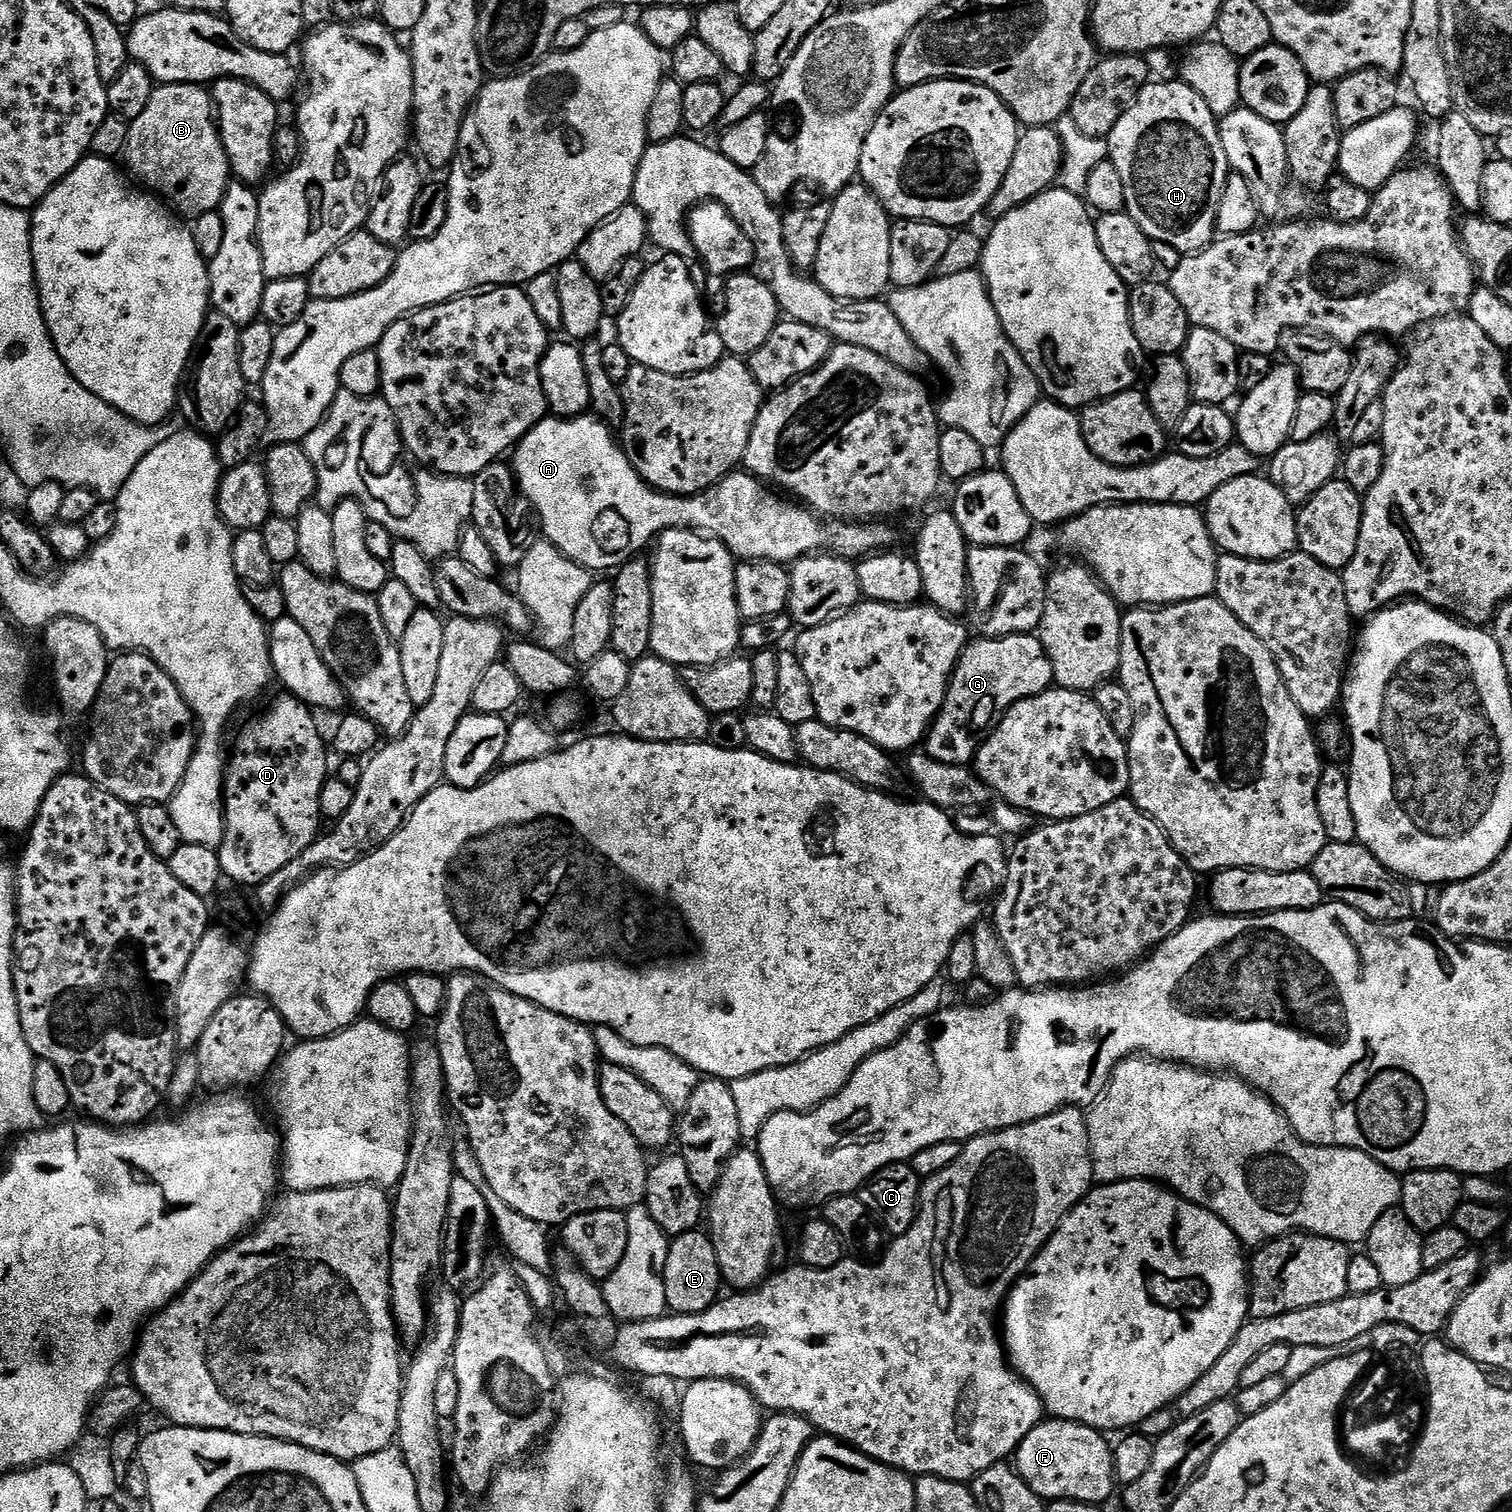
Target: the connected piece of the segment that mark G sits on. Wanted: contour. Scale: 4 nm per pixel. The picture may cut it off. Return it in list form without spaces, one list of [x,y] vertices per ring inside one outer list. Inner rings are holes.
[[[1039,635],[976,638],[960,656],[948,684],[944,705],[923,741],[923,751],[931,760],[947,764],[973,763],[978,747],[976,720],[984,730],[991,729],[1009,708],[1031,696],[1047,692],[1054,684],[1054,666]]]

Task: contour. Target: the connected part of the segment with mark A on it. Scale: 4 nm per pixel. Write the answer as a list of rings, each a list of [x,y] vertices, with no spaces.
[[[592,414],[571,418],[545,418],[539,420],[514,449],[514,475],[519,491],[536,507],[540,524],[544,527],[543,535],[548,543],[554,545],[563,556],[593,573],[599,574],[607,568],[619,570],[623,564],[637,559],[643,553],[640,551],[648,543],[649,547],[661,532],[668,532],[671,528],[690,528],[721,540],[737,561],[769,560],[785,566],[804,556],[827,549],[824,548],[827,544],[832,547],[829,549],[835,555],[853,562],[891,549],[895,545],[892,543],[895,542],[896,536],[887,528],[887,523],[825,522],[811,508],[785,498],[747,470],[731,472],[714,486],[693,496],[670,496],[666,492],[659,492],[658,489],[651,488],[638,474],[638,470],[624,453],[621,441],[617,437],[615,440],[612,432],[613,429],[609,425]]]

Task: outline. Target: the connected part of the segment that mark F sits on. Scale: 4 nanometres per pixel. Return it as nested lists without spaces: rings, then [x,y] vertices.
[[[1045,1418],[1038,1426],[1034,1426],[1034,1430],[1030,1430],[1030,1434],[1026,1434],[1020,1447],[1016,1449],[1014,1467],[1016,1473],[1026,1482],[1026,1486],[1030,1486],[1030,1490],[1034,1490],[1034,1494],[1045,1502],[1077,1500],[1087,1504],[1103,1505],[1104,1500],[1110,1499],[1112,1491],[1118,1488],[1116,1470],[1112,1461],[1113,1445],[1110,1440],[1108,1444],[1108,1440],[1109,1437],[1099,1428],[1091,1428],[1073,1420]]]

